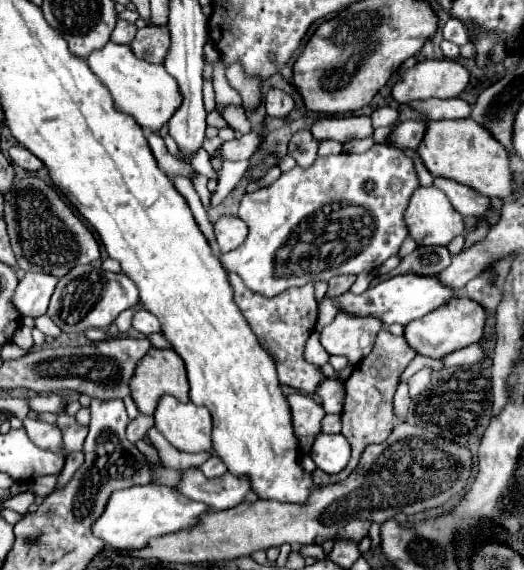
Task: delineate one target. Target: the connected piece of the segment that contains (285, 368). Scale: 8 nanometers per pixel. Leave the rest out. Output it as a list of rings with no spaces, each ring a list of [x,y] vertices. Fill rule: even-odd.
[[[231,273],[229,283],[233,285],[237,307],[241,309],[243,317],[249,321],[259,343],[271,353],[275,367],[277,367],[279,383],[293,387],[293,389],[313,393],[323,379],[319,367],[311,365],[303,359],[305,341],[313,333],[315,321],[317,321],[317,301],[313,297],[313,283],[307,283],[307,285],[297,287],[297,289],[289,289],[289,291],[285,291],[273,299],[267,299],[267,297],[261,297],[257,293],[249,291],[239,275]]]

